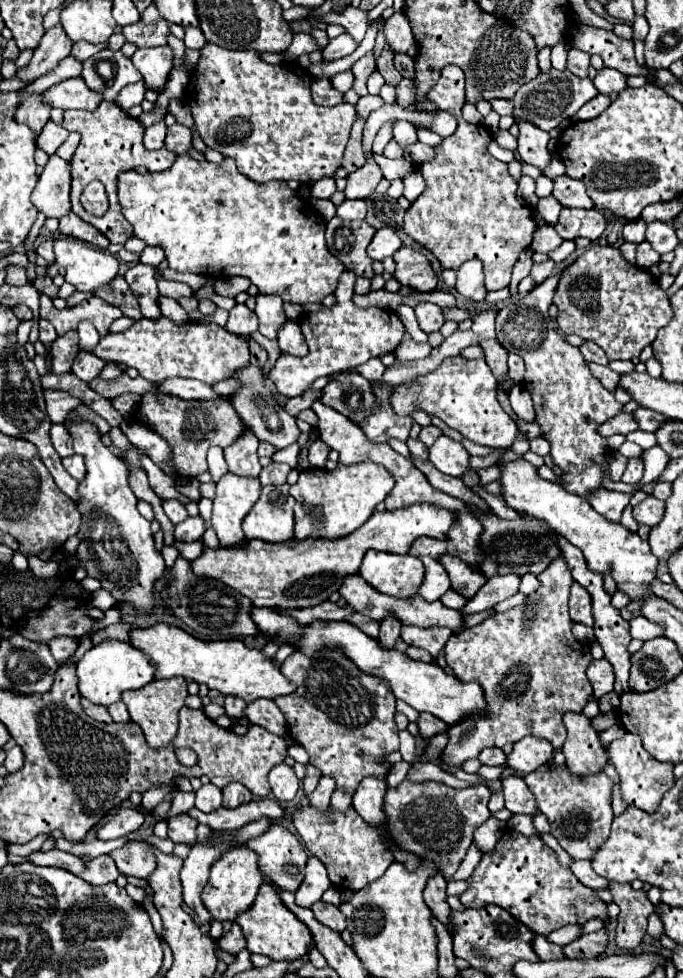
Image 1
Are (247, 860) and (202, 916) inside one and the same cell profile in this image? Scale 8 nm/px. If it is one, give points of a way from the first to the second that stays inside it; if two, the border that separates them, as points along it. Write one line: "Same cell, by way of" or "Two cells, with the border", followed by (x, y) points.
Two cells, with the border (214, 920), (211, 912), (203, 905), (202, 892), (209, 880), (211, 865), (230, 846)

